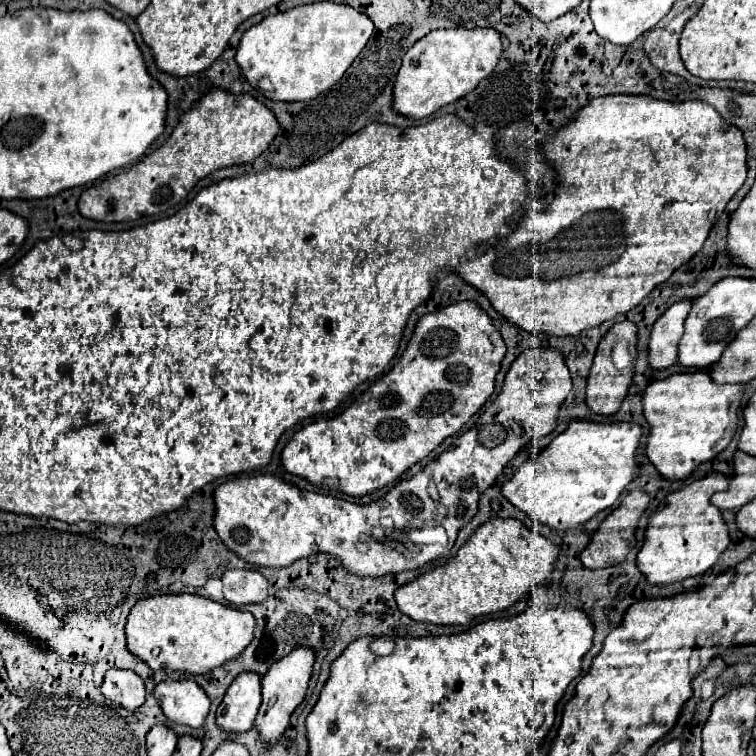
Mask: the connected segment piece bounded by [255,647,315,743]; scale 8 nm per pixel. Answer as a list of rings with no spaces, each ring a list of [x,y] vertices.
[[[297,647],[291,653],[287,653],[283,659],[273,663],[269,671],[263,675],[263,703],[255,719],[255,727],[261,733],[261,741],[277,743],[281,739],[283,731],[289,725],[291,713],[299,707],[299,703],[307,693],[313,665],[315,665],[315,651],[311,647]]]

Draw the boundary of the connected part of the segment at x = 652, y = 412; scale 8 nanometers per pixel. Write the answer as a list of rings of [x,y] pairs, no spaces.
[[[703,371],[679,373],[649,383],[643,391],[643,415],[651,429],[645,445],[645,455],[665,479],[687,479],[693,473],[695,465],[713,459],[729,445],[737,431],[739,407],[741,401],[737,401],[737,387],[731,389],[727,385],[715,385],[713,379]]]

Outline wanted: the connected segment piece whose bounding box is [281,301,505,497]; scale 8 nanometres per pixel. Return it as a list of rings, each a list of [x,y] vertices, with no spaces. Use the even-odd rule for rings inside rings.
[[[461,301],[461,303],[453,303],[453,305],[449,305],[449,307],[443,307],[443,309],[435,311],[435,313],[429,313],[429,315],[425,315],[425,317],[419,319],[419,323],[417,323],[417,327],[415,327],[415,331],[413,331],[413,335],[411,335],[411,339],[409,339],[409,343],[407,343],[407,349],[403,351],[401,359],[395,361],[393,369],[391,369],[389,373],[381,375],[381,377],[371,385],[371,399],[369,399],[367,403],[361,403],[361,405],[349,405],[347,409],[343,409],[343,411],[341,411],[339,415],[335,415],[335,417],[319,419],[319,421],[313,421],[313,423],[309,423],[309,425],[301,427],[301,429],[289,439],[289,443],[283,447],[283,451],[281,451],[281,465],[283,465],[283,469],[285,469],[287,473],[291,473],[291,475],[303,477],[303,479],[311,481],[313,485],[327,485],[329,489],[337,489],[337,491],[341,491],[341,493],[345,493],[345,495],[351,495],[351,497],[361,497],[361,495],[367,495],[367,493],[371,493],[371,491],[375,491],[375,489],[379,489],[379,487],[385,487],[387,483],[395,481],[405,469],[409,469],[413,463],[423,461],[443,439],[455,435],[455,433],[479,411],[479,407],[481,407],[481,405],[491,397],[491,393],[495,391],[495,375],[497,375],[497,371],[499,371],[499,365],[501,365],[503,357],[505,357],[505,343],[503,343],[499,331],[491,325],[489,315],[487,315],[477,303],[473,303],[473,301]]]

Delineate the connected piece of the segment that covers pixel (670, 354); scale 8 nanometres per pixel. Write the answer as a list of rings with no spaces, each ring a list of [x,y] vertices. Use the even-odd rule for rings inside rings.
[[[689,301],[675,303],[655,321],[649,337],[649,367],[665,369],[677,363],[679,335],[683,335],[683,323],[689,309]]]

